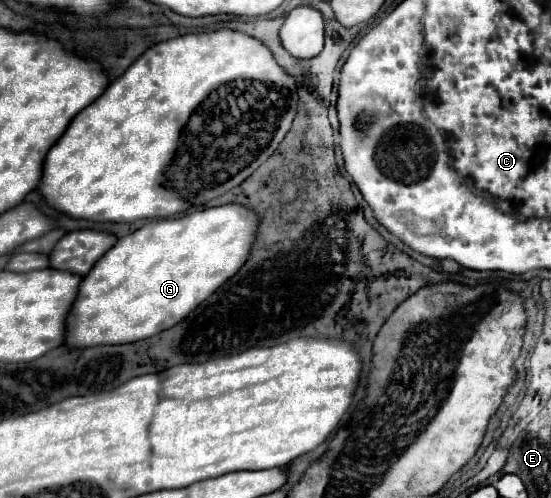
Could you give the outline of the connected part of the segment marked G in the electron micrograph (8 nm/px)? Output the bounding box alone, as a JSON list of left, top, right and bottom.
[67,204,255,348]

